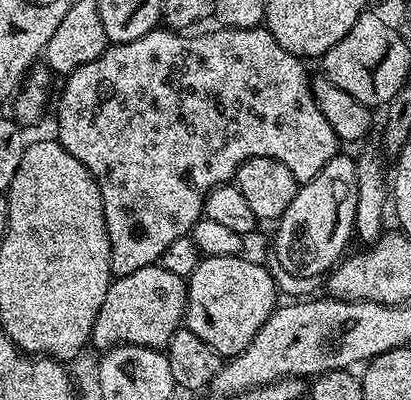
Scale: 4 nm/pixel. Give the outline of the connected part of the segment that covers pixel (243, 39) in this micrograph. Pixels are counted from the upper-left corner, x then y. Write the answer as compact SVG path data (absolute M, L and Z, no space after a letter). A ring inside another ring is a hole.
M264 25L230 26L217 28L210 34L193 34L197 32L174 32L168 28L158 28L147 32L147 36L139 36L139 40L119 42L110 45L91 64L83 64L83 68L75 68L65 79L65 87L61 90L61 99L57 102L57 134L55 140L83 168L91 172L97 182L99 192L103 196L103 216L107 224L107 236L111 244L111 264L113 274L120 276L139 272L139 268L154 265L167 252L167 247L180 238L186 237L193 226L205 212L205 196L217 186L232 183L237 177L237 169L249 158L270 158L279 160L279 164L287 164L295 176L297 183L309 182L339 152L339 140L335 136L335 128L327 124L327 116L323 116L317 97L313 94L311 74L305 71L306 63L291 52L287 52L271 36Z

